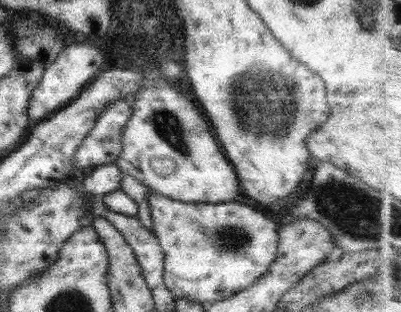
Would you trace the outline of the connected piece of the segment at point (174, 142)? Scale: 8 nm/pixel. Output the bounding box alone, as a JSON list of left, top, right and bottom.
[114,74,239,205]

